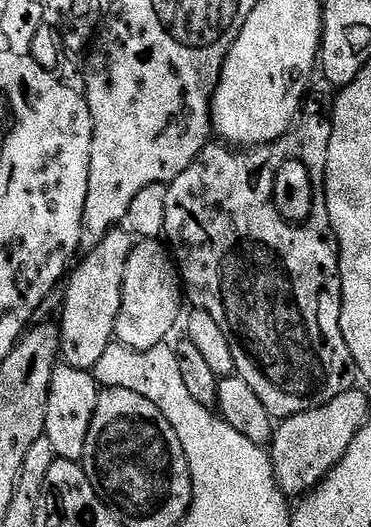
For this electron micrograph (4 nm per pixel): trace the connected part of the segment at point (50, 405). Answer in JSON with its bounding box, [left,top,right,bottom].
[44,363,101,462]

